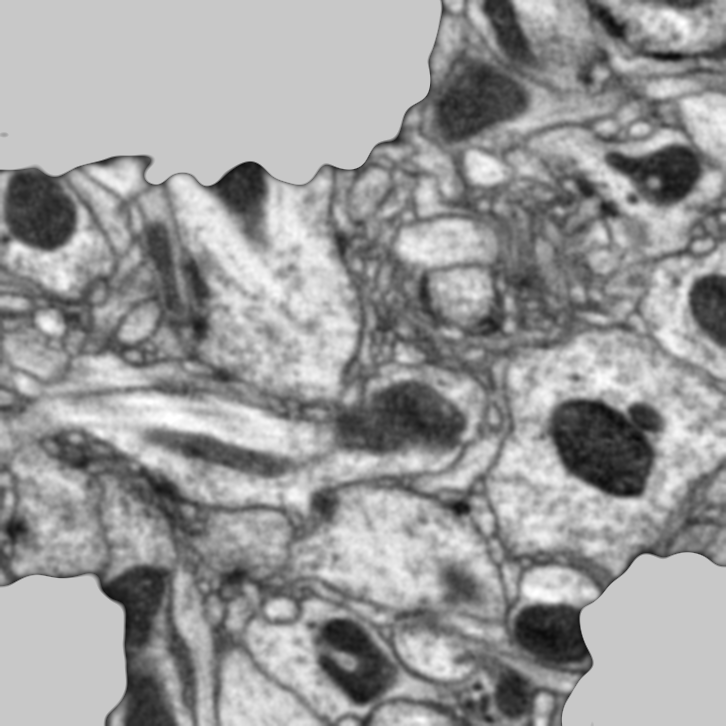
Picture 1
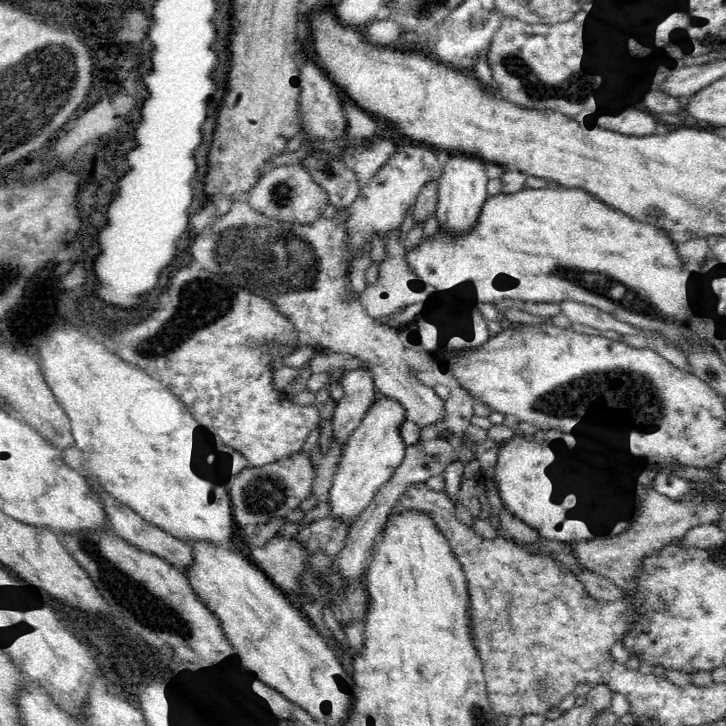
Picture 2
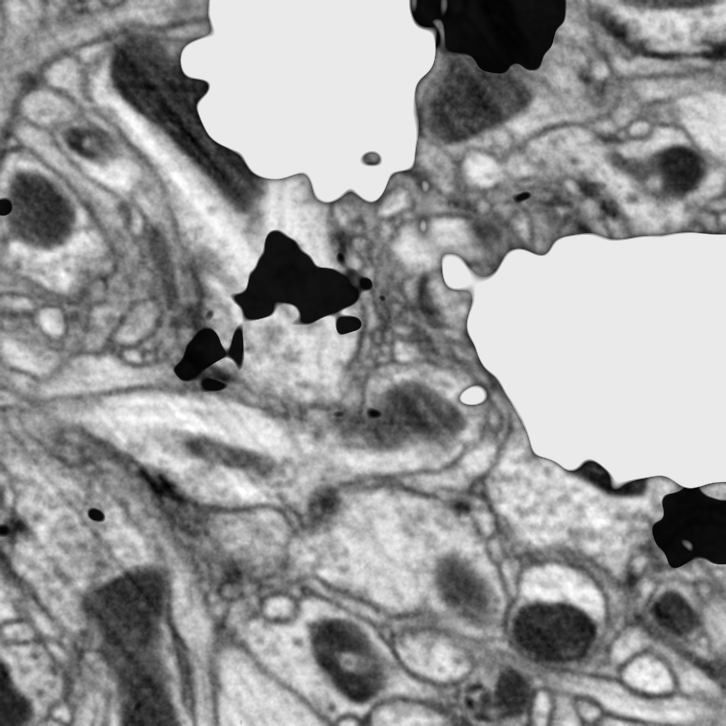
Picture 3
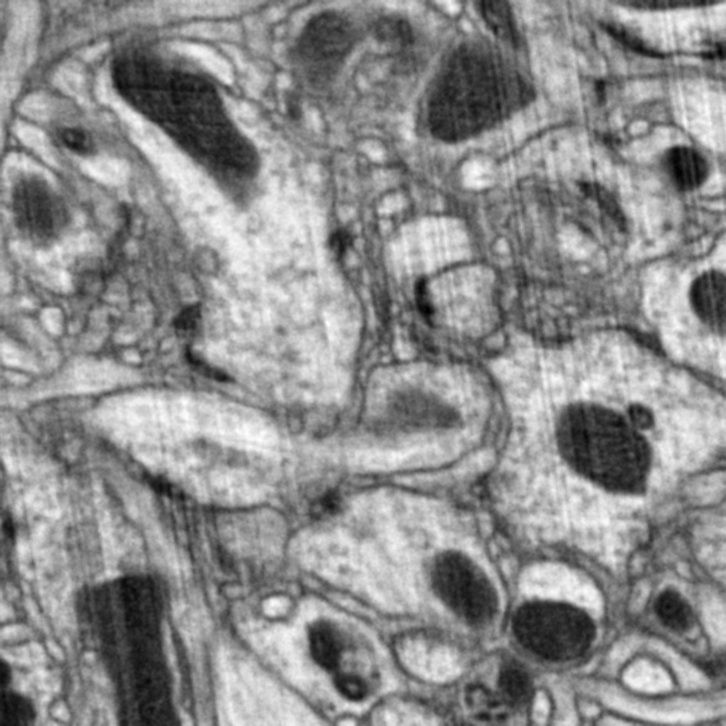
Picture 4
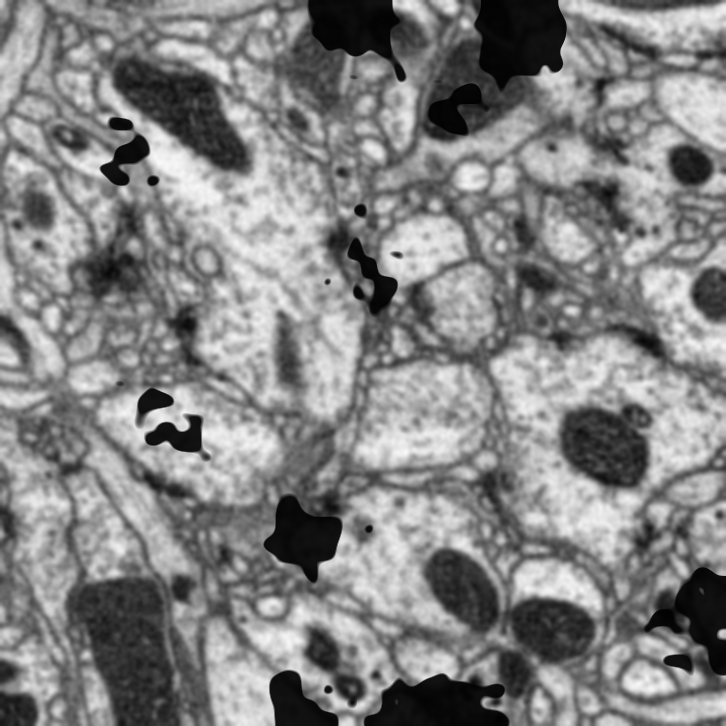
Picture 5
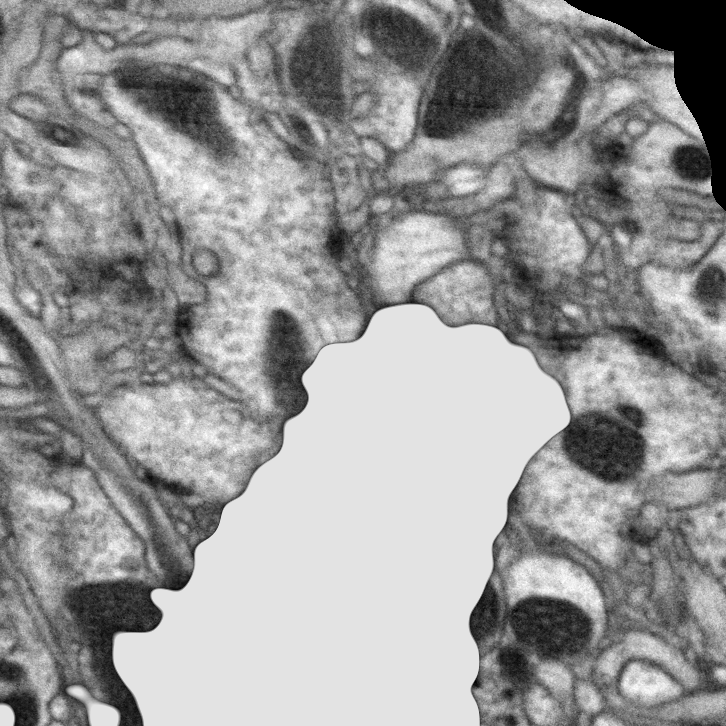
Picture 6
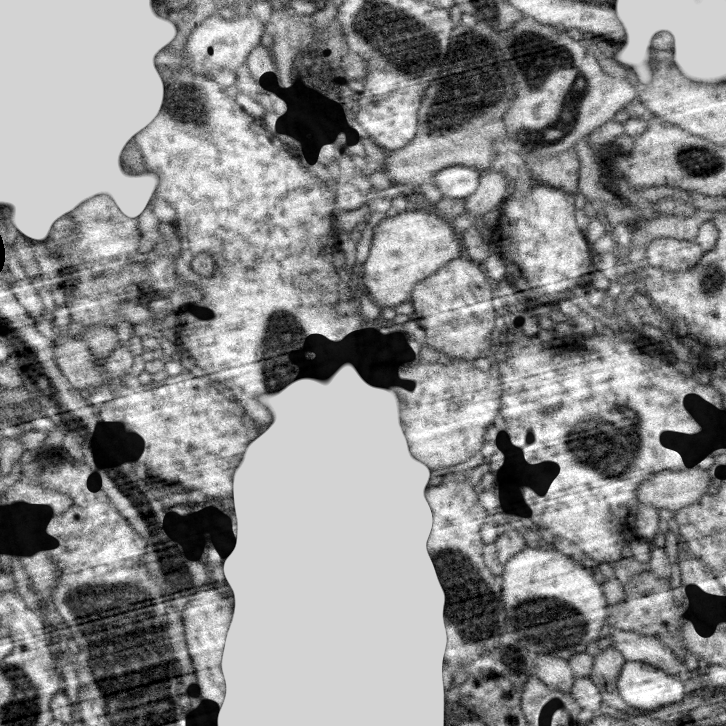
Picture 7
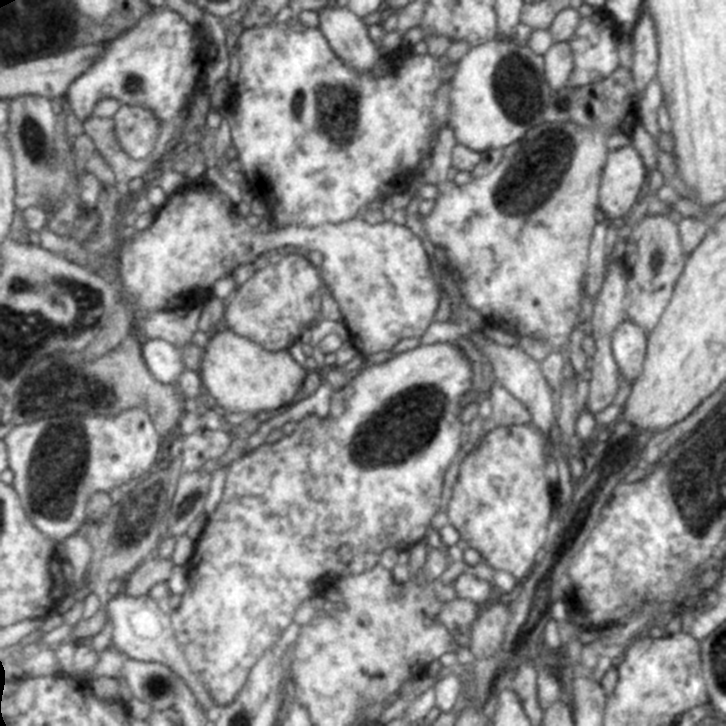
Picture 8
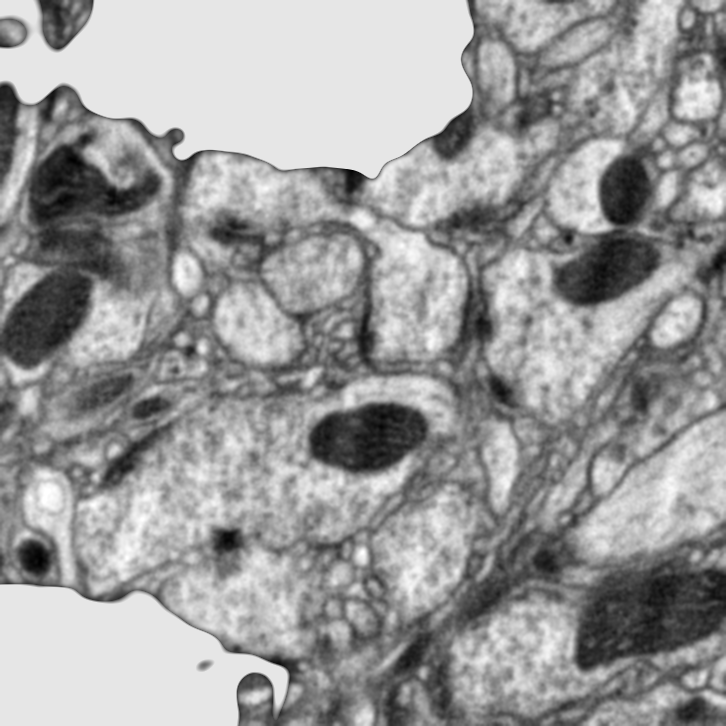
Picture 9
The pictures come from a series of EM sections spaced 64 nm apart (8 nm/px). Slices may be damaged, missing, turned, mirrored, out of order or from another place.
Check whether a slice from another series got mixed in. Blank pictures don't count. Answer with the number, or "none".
2

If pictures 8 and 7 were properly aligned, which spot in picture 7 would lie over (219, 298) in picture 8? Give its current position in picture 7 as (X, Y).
(483, 260)

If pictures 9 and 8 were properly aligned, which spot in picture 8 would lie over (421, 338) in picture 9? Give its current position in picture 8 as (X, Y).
(403, 314)

